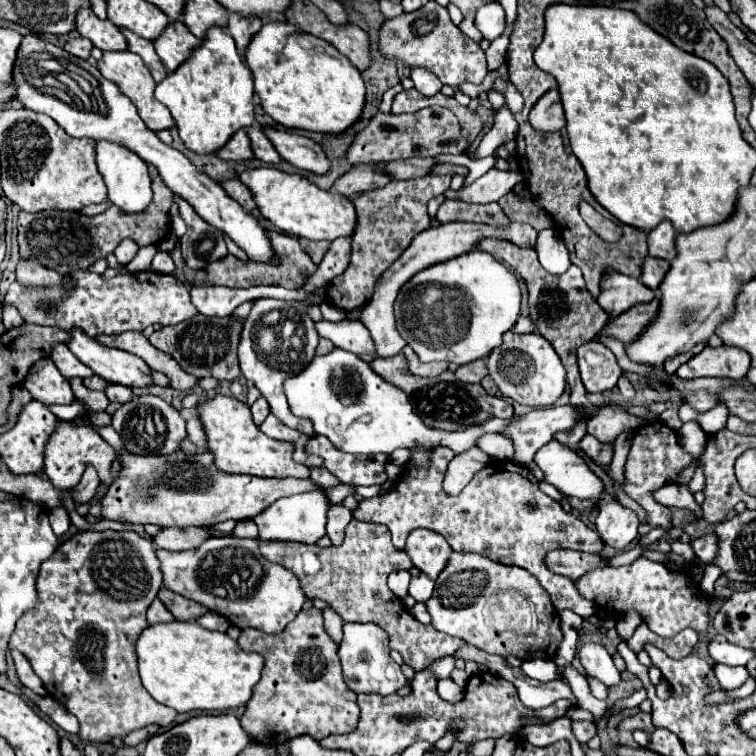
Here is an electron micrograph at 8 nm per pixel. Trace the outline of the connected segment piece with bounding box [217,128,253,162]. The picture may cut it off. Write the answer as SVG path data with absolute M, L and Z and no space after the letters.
M245 128L239 130L231 138L231 142L227 142L227 148L221 148L217 152L217 156L223 158L223 160L235 160L235 162L239 162L239 160L251 160L253 158L253 150L251 150L251 140L247 136L247 130Z

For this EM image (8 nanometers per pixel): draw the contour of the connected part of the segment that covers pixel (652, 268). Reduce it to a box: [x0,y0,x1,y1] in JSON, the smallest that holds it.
[641,256,669,290]

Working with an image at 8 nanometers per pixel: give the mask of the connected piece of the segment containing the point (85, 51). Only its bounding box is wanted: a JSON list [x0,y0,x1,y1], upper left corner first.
[65,38,93,60]

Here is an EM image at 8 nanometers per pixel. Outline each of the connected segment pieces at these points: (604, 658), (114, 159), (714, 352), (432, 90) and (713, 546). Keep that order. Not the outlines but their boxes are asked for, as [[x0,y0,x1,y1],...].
[[577,642,621,688],[95,140,151,212],[677,346,749,380],[411,68,443,96],[691,534,717,564]]

